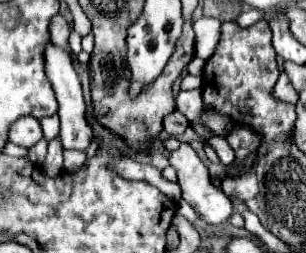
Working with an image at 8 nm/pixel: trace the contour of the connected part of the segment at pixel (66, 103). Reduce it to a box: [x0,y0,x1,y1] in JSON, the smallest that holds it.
[46,45,92,151]

